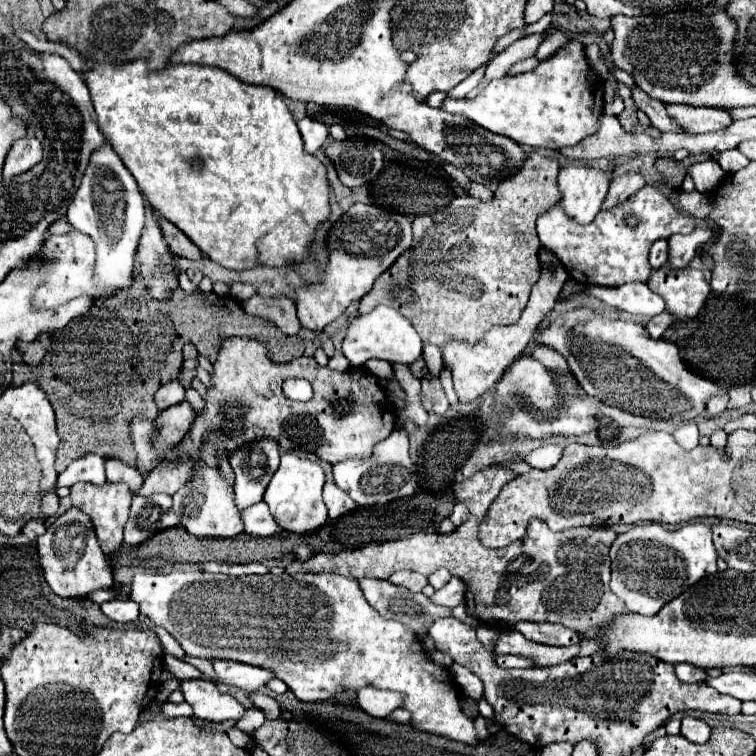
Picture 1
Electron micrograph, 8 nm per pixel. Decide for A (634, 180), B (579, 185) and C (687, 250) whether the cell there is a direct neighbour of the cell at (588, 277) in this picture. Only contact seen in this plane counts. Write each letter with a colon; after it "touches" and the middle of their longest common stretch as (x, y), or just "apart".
A: touches (624, 200)
B: touches (574, 218)
C: touches (681, 233)

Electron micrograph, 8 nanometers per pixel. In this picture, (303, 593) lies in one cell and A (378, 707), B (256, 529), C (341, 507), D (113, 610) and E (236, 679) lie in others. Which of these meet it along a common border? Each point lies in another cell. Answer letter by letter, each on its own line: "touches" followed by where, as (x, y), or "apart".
A: touches (384, 689)
B: apart
C: apart
D: touches (136, 603)
E: touches (247, 664)

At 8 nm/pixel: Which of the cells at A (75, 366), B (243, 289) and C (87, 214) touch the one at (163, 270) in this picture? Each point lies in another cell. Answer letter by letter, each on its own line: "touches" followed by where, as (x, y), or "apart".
A: touches (150, 292)
B: apart
C: touches (143, 228)

